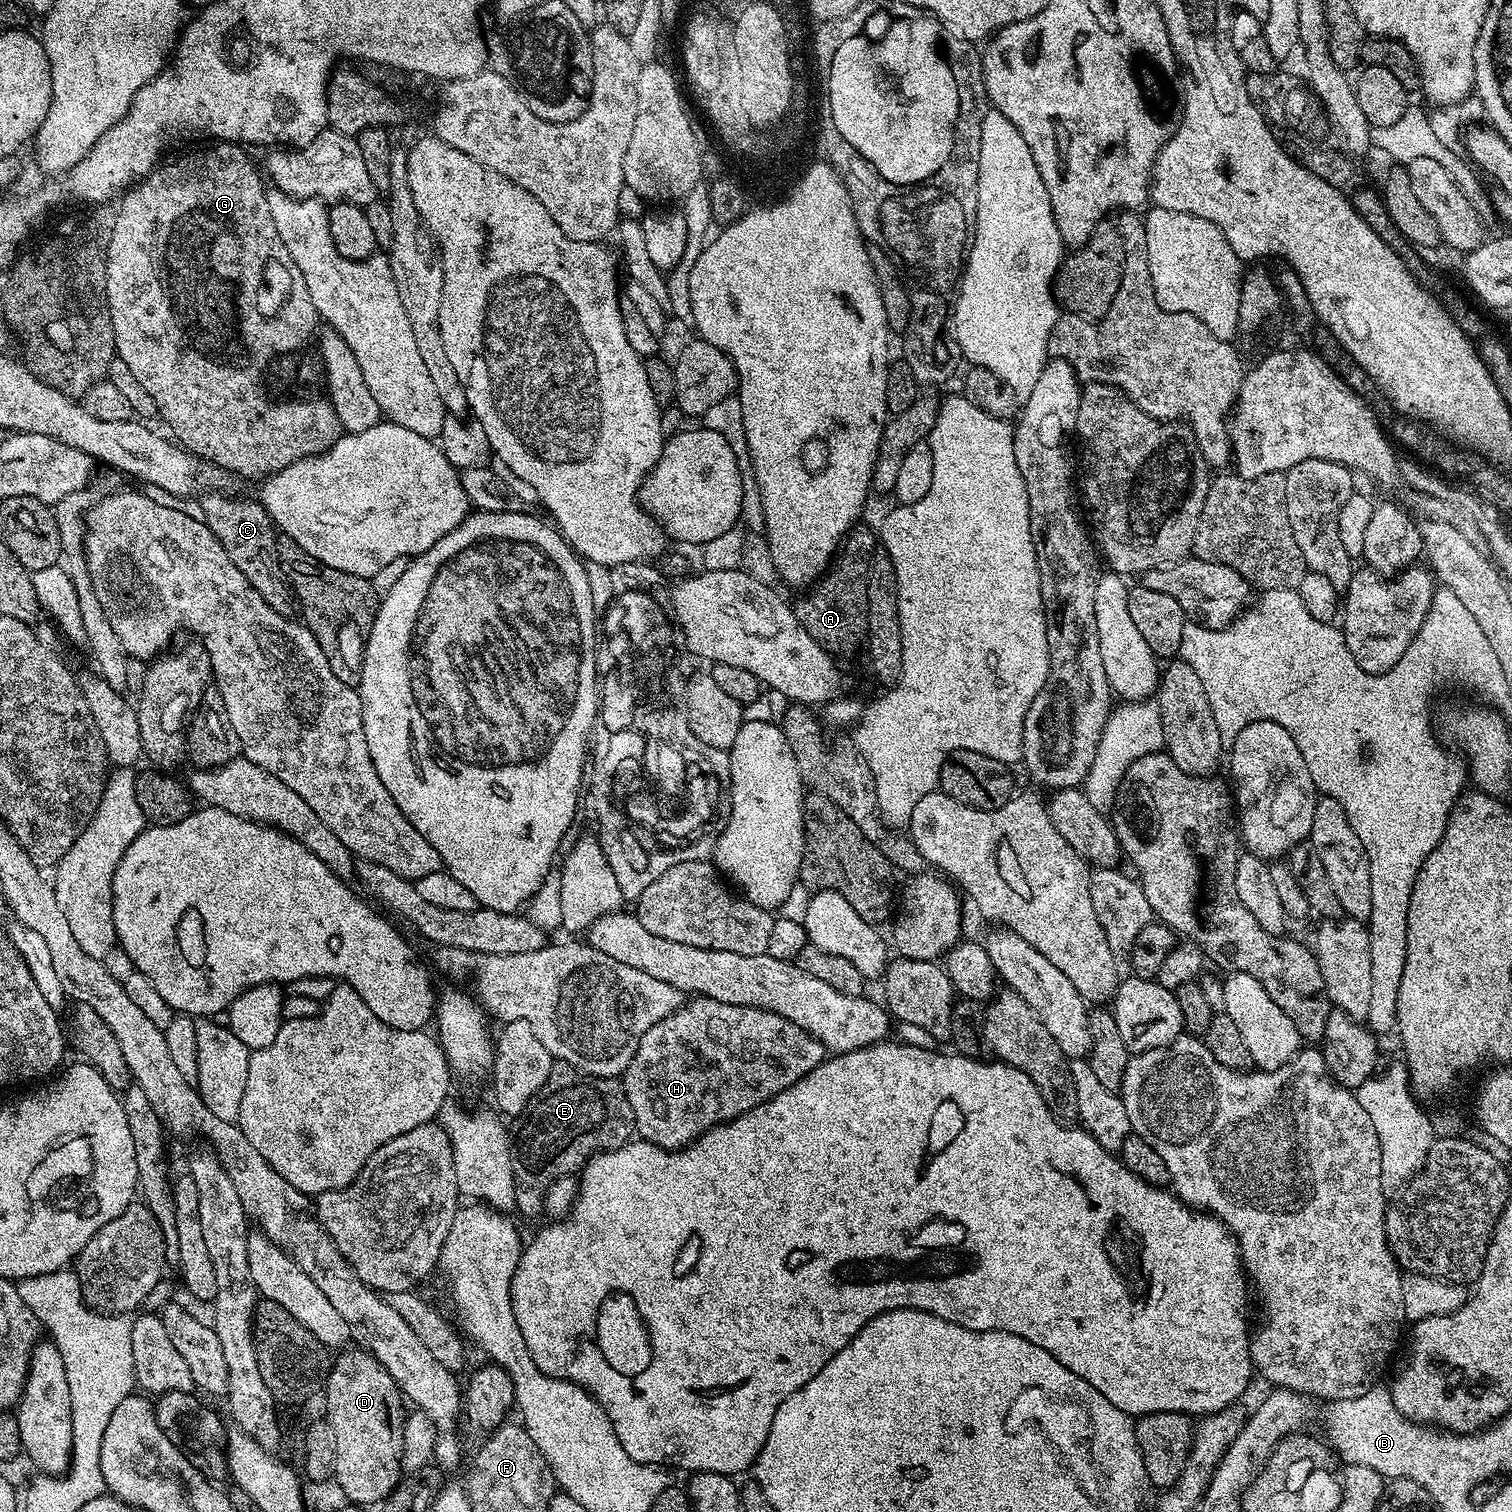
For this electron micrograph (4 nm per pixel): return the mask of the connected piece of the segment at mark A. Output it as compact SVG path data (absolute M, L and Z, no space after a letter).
M864 522L857 523L844 535L844 540L836 549L836 555L828 565L827 572L794 600L796 617L802 630L806 630L806 634L810 634L814 642L821 644L830 653L852 652L859 644L861 647L865 643L868 634L866 586L870 558L876 551L877 533L873 529L871 532Z

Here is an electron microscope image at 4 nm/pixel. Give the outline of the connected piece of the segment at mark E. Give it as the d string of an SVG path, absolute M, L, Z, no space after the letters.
M559 1062L553 1063L550 1078L546 1078L546 1082L542 1086L542 1090L538 1090L538 1094L534 1094L534 1098L530 1098L530 1102L526 1106L526 1110L522 1110L520 1115L515 1117L514 1124L516 1129L511 1129L511 1146L512 1146L512 1166L513 1166L513 1182L516 1186L516 1206L515 1211L521 1212L524 1216L540 1216L544 1211L544 1197L549 1195L550 1189L558 1178L563 1176L576 1176L588 1163L588 1159L595 1156L598 1152L609 1152L612 1148L621 1148L622 1145L633 1139L636 1131L636 1123L634 1122L634 1110L630 1110L630 1102L624 1093L624 1085L619 1079L611 1076L587 1076L586 1073L570 1067L568 1064Z

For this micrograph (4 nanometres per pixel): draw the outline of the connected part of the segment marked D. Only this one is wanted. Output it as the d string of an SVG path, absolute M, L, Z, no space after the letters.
M345 1347L333 1359L326 1385L326 1393L328 1392L326 1419L334 1430L334 1484L344 1491L345 1501L361 1506L367 1504L376 1506L395 1490L402 1479L406 1401L394 1378L390 1378L386 1366L382 1366L378 1358L374 1358L371 1352L363 1347L360 1347L361 1349L352 1347Z

